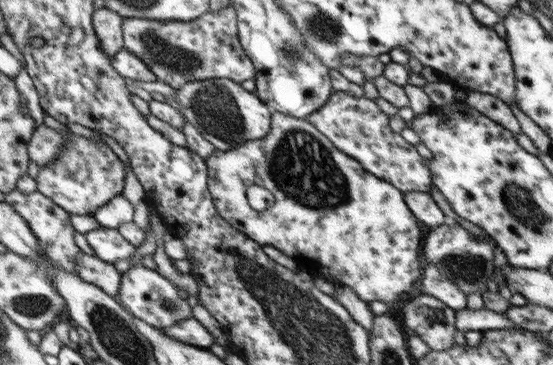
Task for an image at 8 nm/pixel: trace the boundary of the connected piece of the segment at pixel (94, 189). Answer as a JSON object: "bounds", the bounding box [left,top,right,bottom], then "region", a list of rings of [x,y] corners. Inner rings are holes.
{"bounds":[35,133,125,215],"region":[[[67,133],[62,153],[47,166],[42,166],[35,179],[37,190],[74,215],[94,214],[100,207],[122,194],[125,170],[123,162],[102,141]]]}

